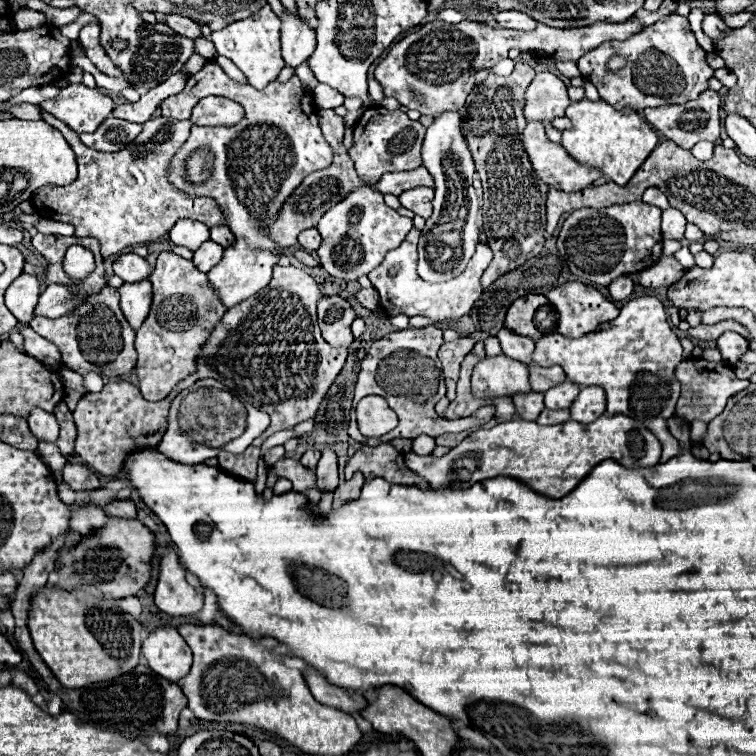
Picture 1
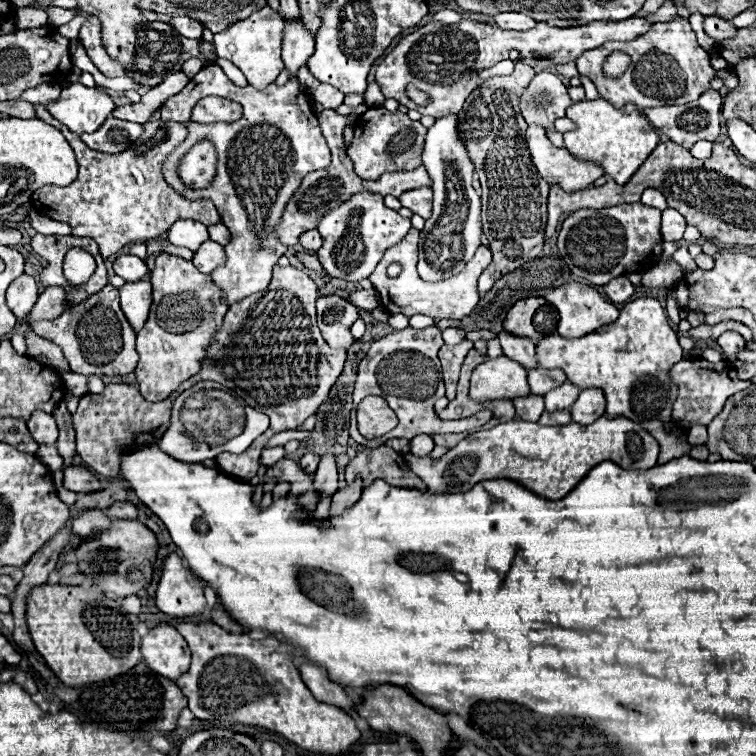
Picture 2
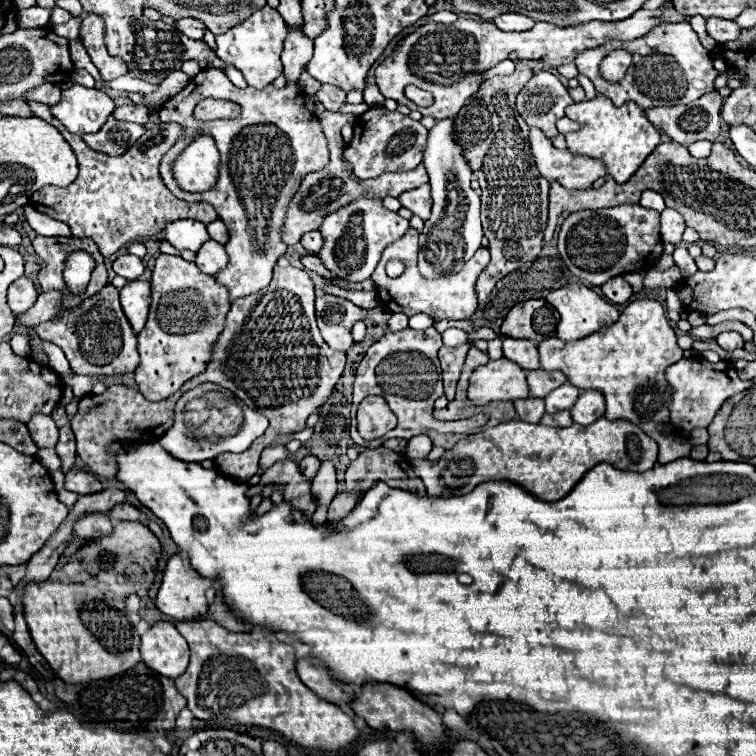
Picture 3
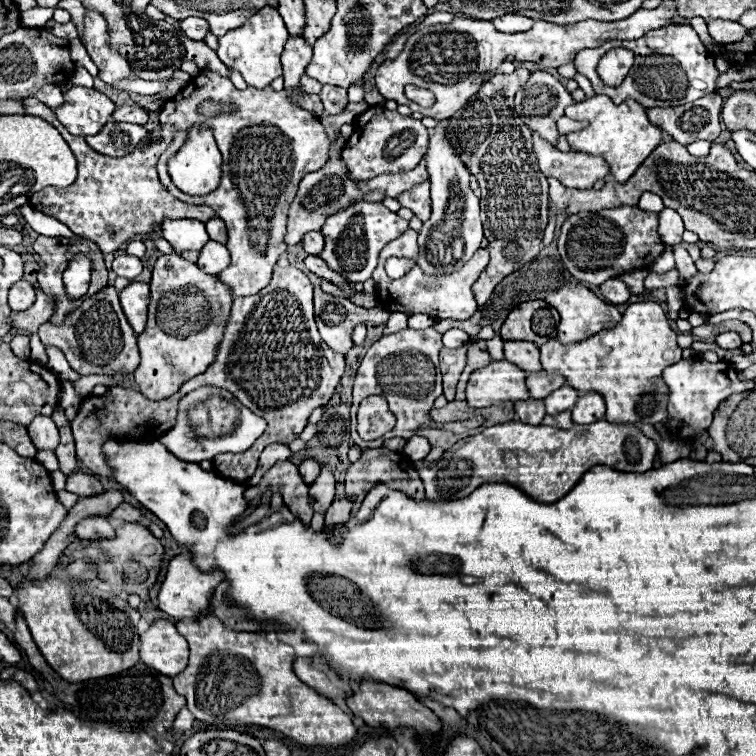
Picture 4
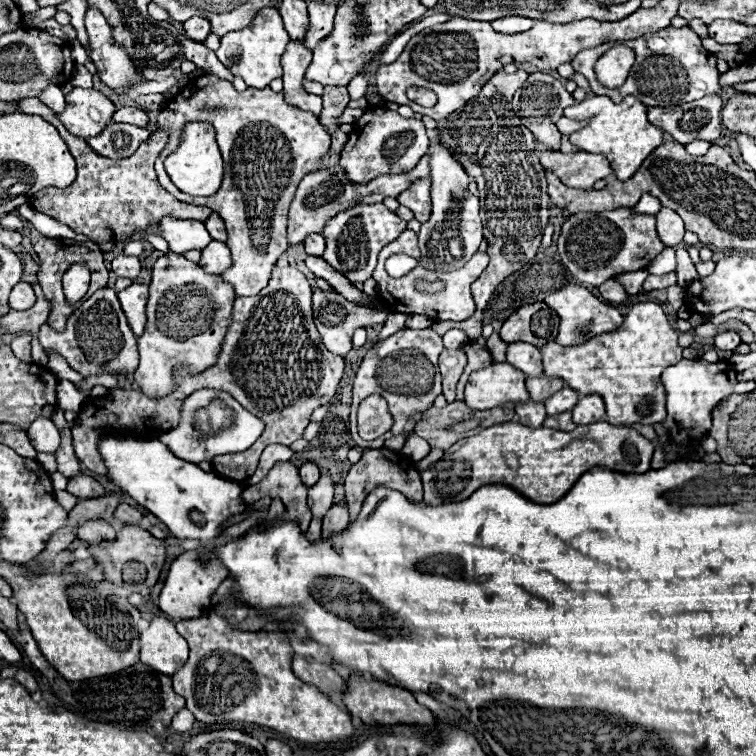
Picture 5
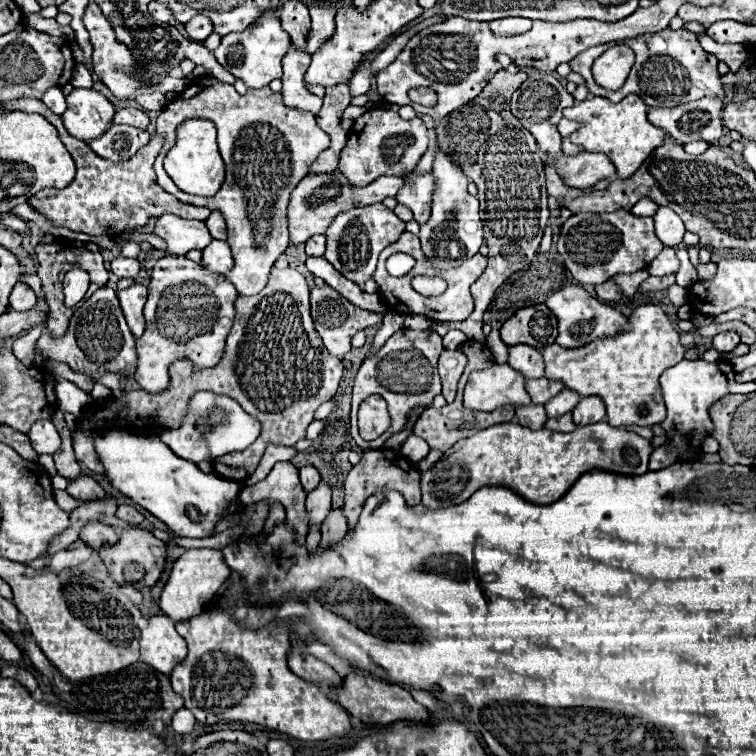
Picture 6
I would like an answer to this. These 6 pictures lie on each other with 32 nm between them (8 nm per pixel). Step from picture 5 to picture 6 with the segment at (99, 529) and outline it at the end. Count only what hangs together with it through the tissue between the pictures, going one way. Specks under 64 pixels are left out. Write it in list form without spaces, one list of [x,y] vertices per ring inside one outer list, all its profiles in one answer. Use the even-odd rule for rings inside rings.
[[[90,522],[82,528],[80,540],[84,540],[90,548],[102,548],[104,544],[116,544],[118,532],[116,528],[102,524],[102,522]]]

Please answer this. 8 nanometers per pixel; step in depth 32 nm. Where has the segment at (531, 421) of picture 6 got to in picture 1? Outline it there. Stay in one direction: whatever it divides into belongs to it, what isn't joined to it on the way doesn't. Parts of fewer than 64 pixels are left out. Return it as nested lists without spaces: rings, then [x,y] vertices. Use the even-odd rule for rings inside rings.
[[[538,392],[518,394],[512,400],[516,406],[516,414],[522,420],[536,420],[536,416],[540,416],[540,412],[544,410],[544,394],[538,394]]]

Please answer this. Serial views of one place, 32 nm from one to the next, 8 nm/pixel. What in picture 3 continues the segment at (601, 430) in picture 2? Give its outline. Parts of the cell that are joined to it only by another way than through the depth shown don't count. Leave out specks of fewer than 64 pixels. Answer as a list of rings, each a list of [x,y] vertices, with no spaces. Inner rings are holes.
[[[602,418],[586,426],[586,430],[580,424],[572,424],[570,428],[552,428],[510,420],[456,442],[456,446],[446,450],[438,462],[410,462],[414,466],[414,472],[424,480],[426,494],[432,498],[462,496],[472,492],[482,482],[508,480],[524,488],[538,500],[554,502],[564,498],[596,464],[612,464],[620,470],[644,472],[654,468],[656,458],[658,444],[636,424],[624,420],[610,422]]]

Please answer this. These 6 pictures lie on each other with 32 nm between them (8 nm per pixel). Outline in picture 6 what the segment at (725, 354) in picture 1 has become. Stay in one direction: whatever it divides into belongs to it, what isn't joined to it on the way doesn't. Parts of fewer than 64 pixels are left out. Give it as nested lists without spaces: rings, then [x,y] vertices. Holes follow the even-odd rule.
[[[722,332],[714,336],[712,348],[718,352],[732,352],[740,344],[740,336],[736,332]]]

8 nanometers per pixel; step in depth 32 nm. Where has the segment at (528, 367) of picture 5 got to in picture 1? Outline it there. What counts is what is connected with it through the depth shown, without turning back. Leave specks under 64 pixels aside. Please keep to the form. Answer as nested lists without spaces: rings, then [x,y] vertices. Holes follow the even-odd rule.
[[[502,328],[498,334],[498,340],[502,344],[502,352],[506,356],[512,356],[512,360],[520,360],[522,364],[534,366],[532,352],[534,352],[534,340],[528,336],[518,336],[510,332],[508,328]]]

